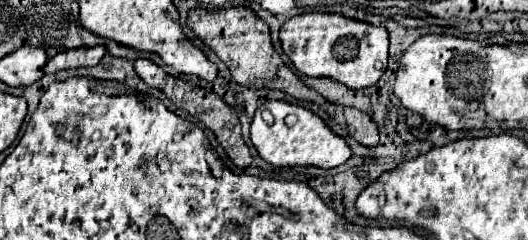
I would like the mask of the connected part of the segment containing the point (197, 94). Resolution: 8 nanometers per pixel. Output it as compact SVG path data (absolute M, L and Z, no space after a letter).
M142 58L142 60L136 60L136 62L134 62L134 70L136 70L136 74L138 74L148 86L162 90L180 110L186 110L190 116L196 116L198 120L202 120L202 122L214 132L216 140L220 142L220 146L226 150L226 154L230 156L230 160L232 160L236 166L240 166L240 168L250 166L252 156L250 156L248 146L246 146L244 140L242 140L242 134L240 134L240 120L238 120L234 108L230 108L220 96L216 96L214 92L206 92L206 90L202 90L202 88L192 88L188 82L184 84L182 80L178 80L178 78L166 74L166 72L164 72L158 64L154 64L152 60L144 60L144 58Z

